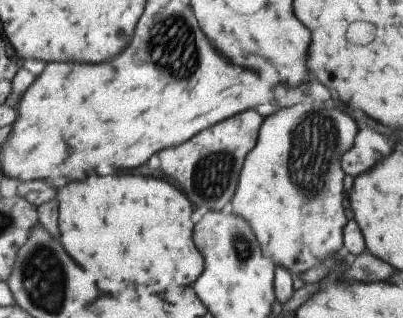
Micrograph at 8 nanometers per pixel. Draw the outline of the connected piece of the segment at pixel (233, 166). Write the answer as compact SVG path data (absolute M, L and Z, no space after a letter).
M255 109L243 110L223 123L219 122L199 131L193 139L189 139L189 143L163 149L159 153L163 175L171 179L175 185L179 185L195 207L205 207L215 211L223 209L235 195L243 161L257 143L261 123L263 117Z

